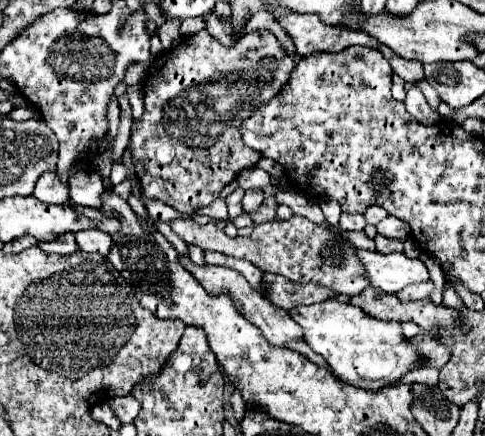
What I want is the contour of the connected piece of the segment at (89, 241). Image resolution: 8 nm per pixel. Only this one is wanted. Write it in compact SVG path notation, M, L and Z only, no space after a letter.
M97 228L75 232L75 242L77 242L79 250L83 250L83 252L97 252L101 256L107 256L109 248L113 244L111 236L107 232L97 230Z

